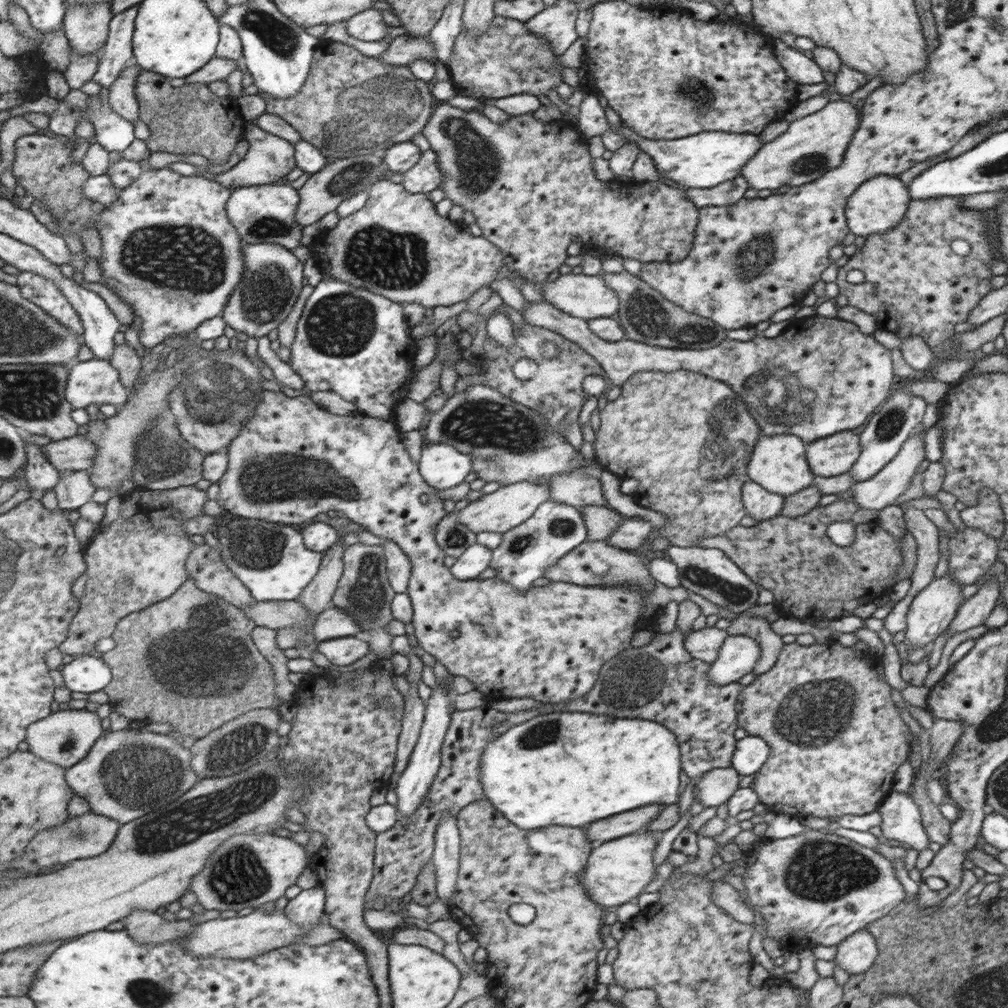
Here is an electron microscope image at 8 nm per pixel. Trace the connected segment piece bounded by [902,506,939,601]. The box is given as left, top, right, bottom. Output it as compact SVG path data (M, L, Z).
M907 506L902 512L904 523L909 534L916 542L916 563L910 577L911 586L907 601L915 597L934 580L933 570L937 564L938 526L933 524L922 510Z

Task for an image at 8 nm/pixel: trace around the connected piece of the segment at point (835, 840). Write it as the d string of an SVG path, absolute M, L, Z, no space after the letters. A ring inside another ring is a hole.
M807 829L795 836L767 839L761 842L756 856L763 856L763 868L757 874L743 873L745 902L755 914L765 921L765 934L783 944L789 952L798 953L814 946L837 945L847 936L863 930L880 916L886 915L901 903L903 887L894 876L890 862L873 849L861 846L847 838L835 834L825 834L817 829Z

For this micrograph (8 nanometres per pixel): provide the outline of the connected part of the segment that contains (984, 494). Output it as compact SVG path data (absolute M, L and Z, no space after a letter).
M979 488L974 507L959 511L965 527L981 529L996 540L1003 534L1003 512L997 494L991 488Z

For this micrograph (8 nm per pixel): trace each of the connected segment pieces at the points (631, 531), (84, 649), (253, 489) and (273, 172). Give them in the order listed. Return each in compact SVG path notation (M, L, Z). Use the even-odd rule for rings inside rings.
M625 518L617 525L615 531L609 534L606 543L617 545L619 548L641 550L648 542L647 534L651 532L652 525L640 518Z
M195 485L191 486L181 486L176 489L166 489L166 490L149 490L146 488L136 488L128 494L122 496L122 501L119 510L119 516L109 524L109 526L103 528L103 532L98 532L92 540L86 544L84 547L84 555L86 556L85 560L87 563L86 566L86 574L87 581L85 584L85 594L82 598L80 598L80 612L77 614L76 618L71 620L71 626L69 626L69 636L65 638L65 642L61 642L58 646L58 650L62 656L70 655L73 658L78 658L79 656L85 656L85 654L92 654L94 649L96 648L96 643L102 638L110 638L111 634L113 634L113 630L115 630L115 626L117 626L117 622L119 620L123 620L125 616L131 614L132 612L138 612L143 610L144 608L148 608L153 604L157 604L162 602L163 600L168 600L173 597L178 591L179 588L182 588L183 584L187 583L187 580L190 579L190 573L187 572L187 559L191 556L191 551L197 547L197 544L193 543L189 540L189 532L183 528L183 523L185 520L191 519L193 517L197 517L203 514L203 506L205 506L205 502L209 499L209 494L207 494L207 490L199 490ZM146 513L151 517L152 528L155 530L153 534L152 530L143 530L143 532L133 532L133 522L131 520L137 520L137 514Z
M264 390L261 393L261 401L255 407L255 415L249 417L249 421L243 425L243 429L239 432L239 437L231 441L231 446L227 448L226 452L230 456L230 463L226 474L219 481L221 490L217 502L223 509L230 511L233 515L301 527L303 522L309 524L315 516L319 516L323 512L339 510L371 534L393 541L411 563L410 578L405 594L409 596L412 605L412 620L410 622L414 628L414 636L418 639L418 646L436 662L441 663L449 674L465 677L469 682L472 682L476 690L483 692L489 700L531 698L531 700L548 704L561 703L569 701L569 699L575 699L575 697L581 697L594 686L595 677L599 674L599 670L602 670L602 666L607 663L607 660L630 647L630 639L634 632L642 630L645 626L653 627L653 619L645 620L641 615L644 606L643 598L646 597L646 594L626 585L621 587L583 587L582 585L565 582L551 582L544 586L529 588L523 595L519 595L511 586L504 584L496 577L488 580L476 580L476 578L465 581L456 580L455 576L451 575L450 568L444 566L443 557L445 554L434 540L433 526L436 526L439 519L446 514L443 510L443 504L441 504L442 500L436 495L436 489L425 483L421 474L417 474L417 466L411 462L411 458L403 450L401 434L389 422L383 422L383 419L378 417L369 418L369 416L357 413L339 416L329 412L329 408L325 410L315 404L309 395L289 397L280 391ZM421 494L429 496L427 502L419 500ZM455 632L460 634L457 638L455 638Z
M258 120L246 122L246 141L250 148L248 153L230 170L216 175L216 182L229 189L236 187L253 187L265 184L276 183L281 178L285 178L287 174L291 174L291 170L298 168L296 164L296 146L290 141L284 140L282 137L275 136L266 132L259 127Z

